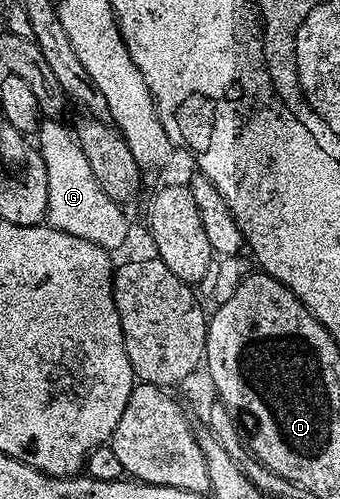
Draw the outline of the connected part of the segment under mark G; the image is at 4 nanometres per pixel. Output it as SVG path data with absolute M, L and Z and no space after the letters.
M42 119L40 128L35 133L35 144L47 166L47 214L45 220L50 228L75 234L75 238L87 238L100 248L114 250L125 244L129 236L129 220L125 217L126 209L116 204L99 186L91 166L87 162L74 133L63 126L60 119Z

